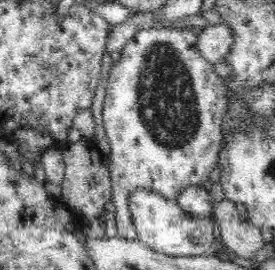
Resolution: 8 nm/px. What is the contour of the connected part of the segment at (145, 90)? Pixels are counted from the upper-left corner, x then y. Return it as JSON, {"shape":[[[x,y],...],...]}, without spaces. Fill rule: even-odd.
{"shape":[[[144,27],[138,29],[120,50],[119,60],[109,71],[102,119],[110,144],[108,171],[117,235],[136,239],[137,231],[129,204],[132,192],[146,189],[166,199],[176,200],[185,187],[200,185],[216,167],[218,153],[222,149],[221,126],[227,109],[227,86],[226,81],[214,72],[213,63],[198,52],[198,35],[190,27]]]}

